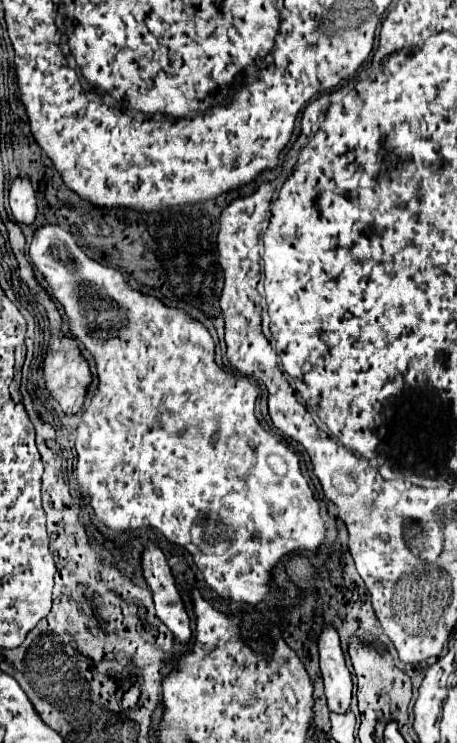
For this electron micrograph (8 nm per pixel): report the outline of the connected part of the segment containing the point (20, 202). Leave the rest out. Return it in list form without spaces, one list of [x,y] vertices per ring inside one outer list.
[[[17,177],[11,183],[9,189],[9,205],[13,211],[13,217],[19,225],[33,225],[35,215],[37,215],[37,203],[35,203],[35,193],[31,189],[29,179]]]

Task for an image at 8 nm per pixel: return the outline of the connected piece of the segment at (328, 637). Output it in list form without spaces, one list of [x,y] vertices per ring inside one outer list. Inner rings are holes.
[[[327,627],[319,639],[321,675],[325,681],[325,697],[329,711],[345,713],[351,705],[351,675],[345,667],[345,657],[339,647],[339,635]]]

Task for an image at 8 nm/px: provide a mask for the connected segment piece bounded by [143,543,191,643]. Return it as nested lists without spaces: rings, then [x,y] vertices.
[[[149,543],[143,551],[143,575],[153,591],[157,617],[169,627],[177,641],[187,643],[191,639],[191,629],[185,603],[181,599],[181,593],[177,589],[175,577],[171,573],[171,567],[167,565],[163,551],[153,543]]]

